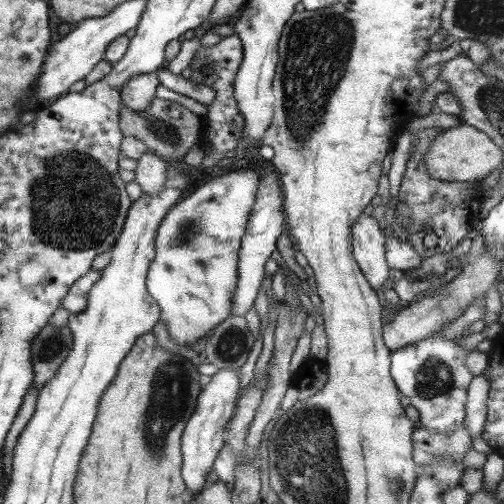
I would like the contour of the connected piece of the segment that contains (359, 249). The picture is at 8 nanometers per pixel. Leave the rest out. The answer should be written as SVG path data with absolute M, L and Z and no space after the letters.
M366 212L353 225L353 256L376 292L388 278L386 241L378 222Z

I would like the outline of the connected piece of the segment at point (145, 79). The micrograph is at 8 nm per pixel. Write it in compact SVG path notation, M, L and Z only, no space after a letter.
M157 73L134 74L122 86L122 99L134 112L144 112L156 96L156 87L160 84Z

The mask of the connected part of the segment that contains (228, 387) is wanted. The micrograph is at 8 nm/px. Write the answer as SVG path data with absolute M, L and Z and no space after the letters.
M240 367L218 370L210 382L202 387L201 395L197 398L197 408L189 422L186 423L182 435L182 453L184 453L185 460L181 472L192 494L200 495L200 492L204 490L206 478L213 470L214 460L224 446L226 424L232 418L238 390L240 390L238 372L240 372Z

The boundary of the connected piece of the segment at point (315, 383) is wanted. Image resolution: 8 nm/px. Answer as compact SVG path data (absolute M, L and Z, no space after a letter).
M309 358L297 374L291 377L291 386L298 388L298 400L306 400L319 392L328 380L326 368L325 361Z

